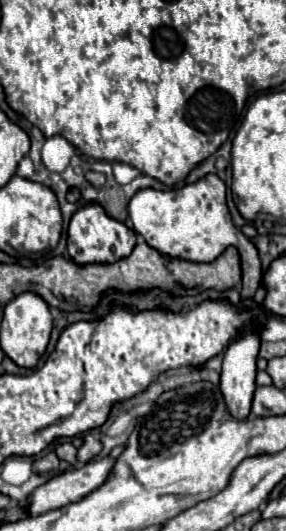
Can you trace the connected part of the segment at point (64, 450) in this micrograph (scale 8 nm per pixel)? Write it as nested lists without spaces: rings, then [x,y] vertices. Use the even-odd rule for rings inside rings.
[[[70,442],[58,444],[58,446],[54,448],[54,452],[56,452],[56,456],[58,456],[60,460],[64,460],[64,462],[68,462],[68,464],[72,464],[72,466],[78,464],[78,460],[76,460],[76,448],[74,448]]]

